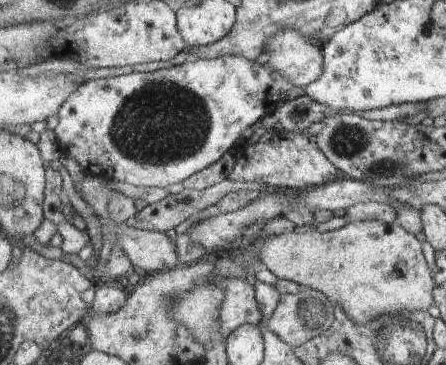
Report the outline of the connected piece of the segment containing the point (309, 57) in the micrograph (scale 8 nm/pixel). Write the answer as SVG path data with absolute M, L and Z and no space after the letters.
M287 27L277 33L275 39L269 39L268 65L273 71L281 73L295 87L306 87L323 75L325 57L322 47L313 45L303 33Z

